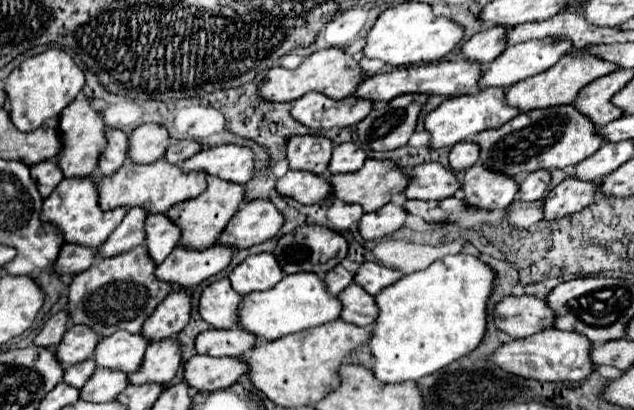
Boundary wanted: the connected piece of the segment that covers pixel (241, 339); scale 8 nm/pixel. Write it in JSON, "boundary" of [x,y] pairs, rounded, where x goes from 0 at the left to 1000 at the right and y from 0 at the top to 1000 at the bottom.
{"boundary":[[[328,802],[309,822],[309,861],[312,866],[338,866],[338,861],[388,861],[404,841],[401,817],[388,817],[382,802]]]}

